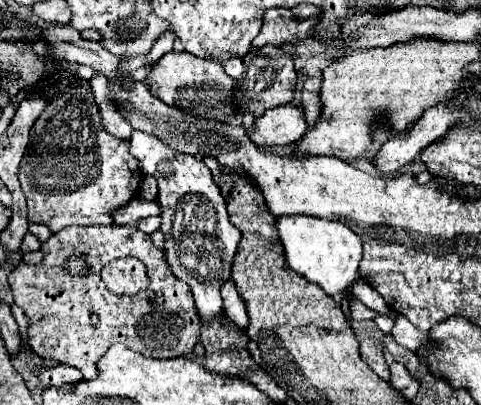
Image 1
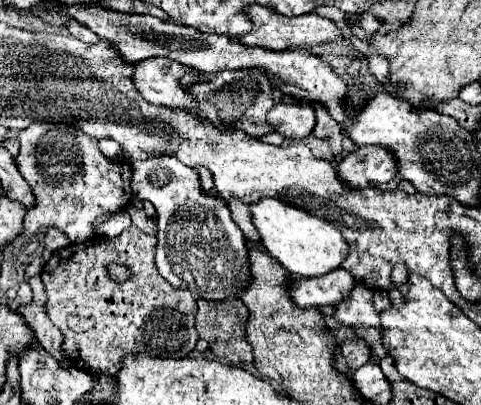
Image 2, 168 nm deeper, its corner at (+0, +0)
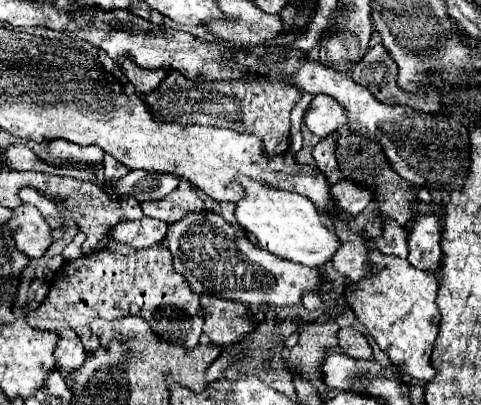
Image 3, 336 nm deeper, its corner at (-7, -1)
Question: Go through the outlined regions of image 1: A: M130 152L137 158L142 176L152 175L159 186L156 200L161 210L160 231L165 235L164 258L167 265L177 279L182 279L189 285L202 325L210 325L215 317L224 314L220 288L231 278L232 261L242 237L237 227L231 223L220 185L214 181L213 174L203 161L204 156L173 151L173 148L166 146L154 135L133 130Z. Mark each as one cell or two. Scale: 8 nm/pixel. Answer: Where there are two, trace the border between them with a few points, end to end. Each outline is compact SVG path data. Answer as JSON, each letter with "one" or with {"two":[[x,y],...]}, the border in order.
{"A":"one"}

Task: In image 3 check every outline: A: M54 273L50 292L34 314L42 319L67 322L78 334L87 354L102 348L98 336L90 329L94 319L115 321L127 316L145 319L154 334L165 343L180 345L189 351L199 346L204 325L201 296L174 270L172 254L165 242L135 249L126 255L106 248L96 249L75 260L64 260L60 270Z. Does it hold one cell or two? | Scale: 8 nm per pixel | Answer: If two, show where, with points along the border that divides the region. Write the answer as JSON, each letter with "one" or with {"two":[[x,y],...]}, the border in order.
{"A":"one"}

